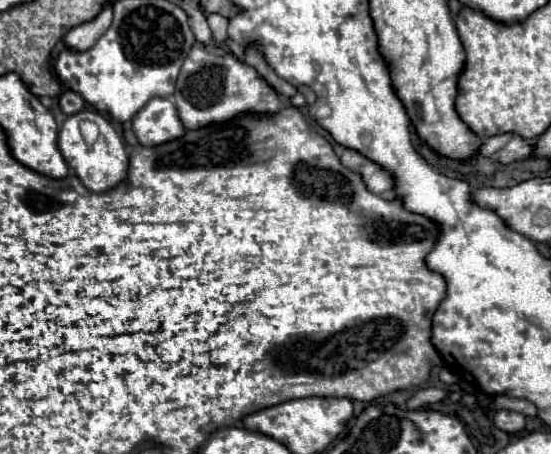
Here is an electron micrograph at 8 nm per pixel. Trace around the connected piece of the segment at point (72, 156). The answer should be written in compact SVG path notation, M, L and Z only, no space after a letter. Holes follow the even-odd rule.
M83 109L75 115L69 115L63 123L63 127L59 129L59 149L67 161L67 165L71 165L75 169L75 175L81 179L81 183L91 189L91 191L107 191L111 187L115 187L115 183L123 181L127 177L127 167L129 167L129 157L125 151L125 143L123 139L117 135L117 131L111 127L111 123L101 117L97 111L91 109ZM89 119L93 123L97 123L99 127L99 139L89 147L85 145L81 133L79 133L79 121Z

